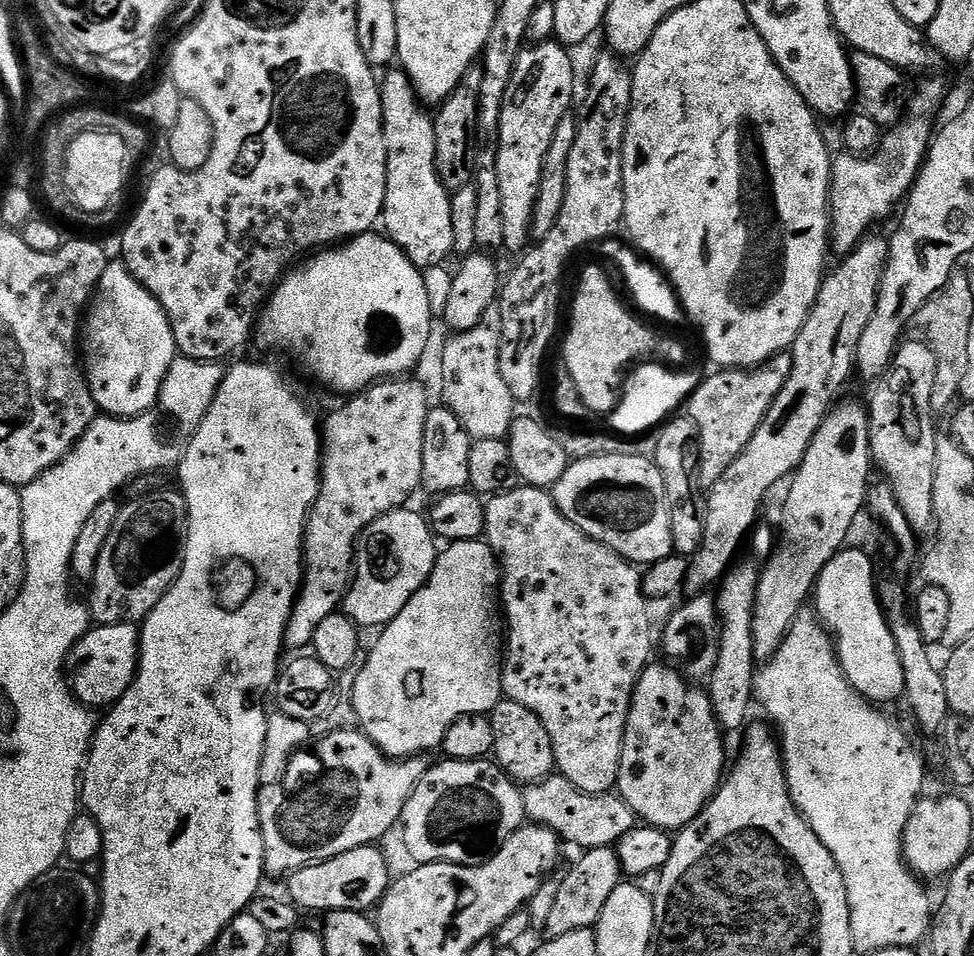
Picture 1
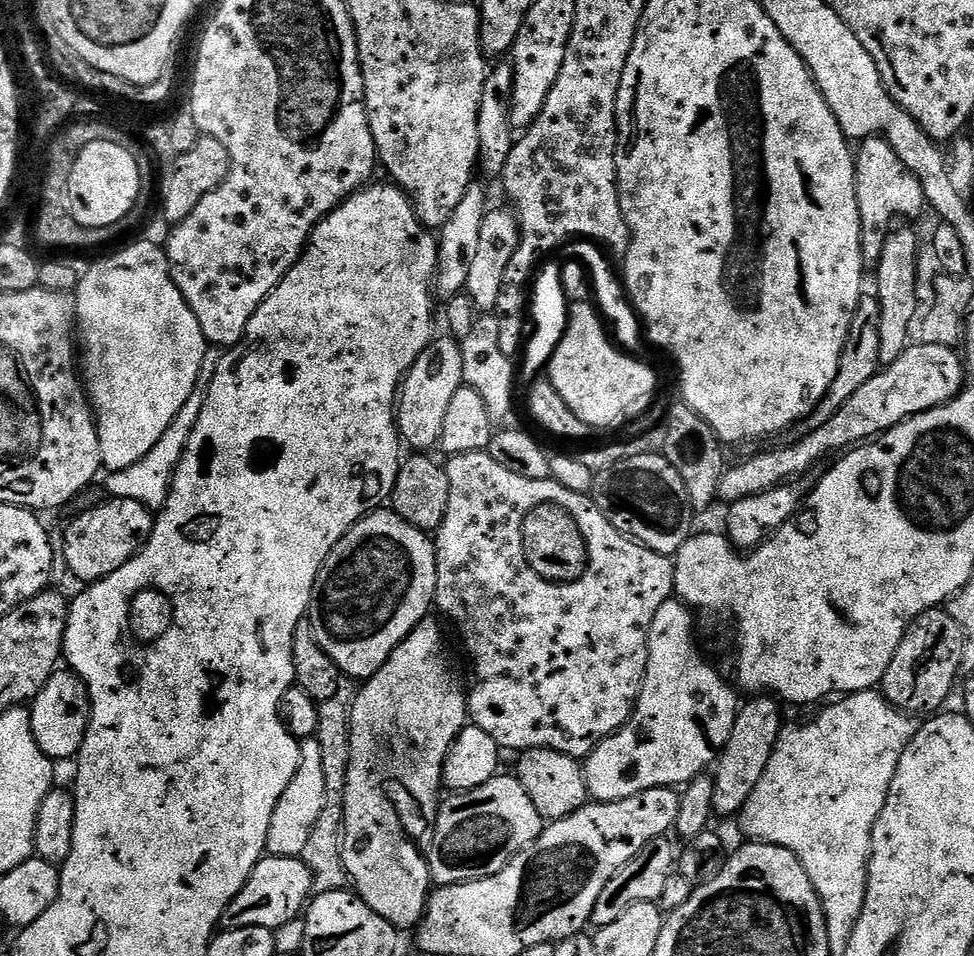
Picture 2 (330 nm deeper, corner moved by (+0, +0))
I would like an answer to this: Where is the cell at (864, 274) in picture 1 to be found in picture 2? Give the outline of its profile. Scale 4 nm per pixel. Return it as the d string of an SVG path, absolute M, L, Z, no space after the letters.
M871 136L868 140L859 141L854 152L856 162L856 193L858 194L858 212L862 222L862 254L865 265L874 266L882 258L882 248L886 246L886 238L898 222L905 216L905 221L916 222L923 212L926 212L924 188L920 184L920 178L915 176L909 168L894 154L890 142L883 136Z

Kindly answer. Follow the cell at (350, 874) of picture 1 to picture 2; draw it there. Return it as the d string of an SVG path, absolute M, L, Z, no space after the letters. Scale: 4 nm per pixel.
M269 856L254 866L246 886L238 890L238 898L230 902L222 921L225 929L262 926L278 929L291 920L297 919L305 911L314 892L314 877L303 859L294 856Z

